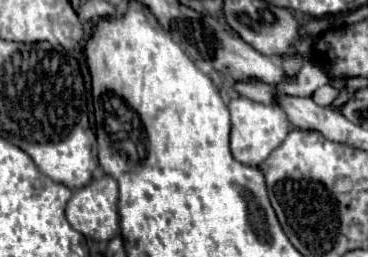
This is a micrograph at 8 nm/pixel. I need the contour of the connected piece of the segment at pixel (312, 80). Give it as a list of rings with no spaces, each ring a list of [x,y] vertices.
[[[305,62],[297,74],[297,84],[283,84],[275,90],[275,94],[295,94],[295,96],[309,96],[313,94],[319,86],[327,84],[329,76],[325,70],[319,66]]]

